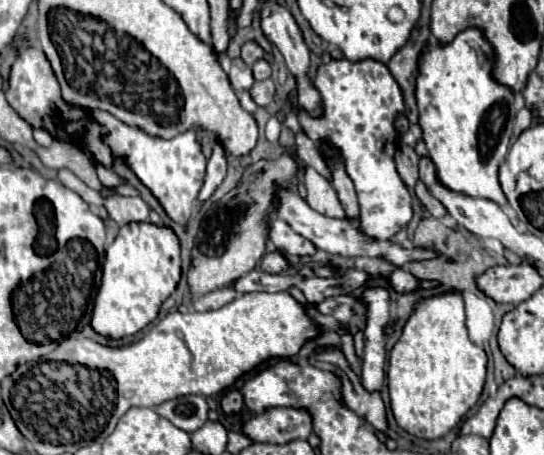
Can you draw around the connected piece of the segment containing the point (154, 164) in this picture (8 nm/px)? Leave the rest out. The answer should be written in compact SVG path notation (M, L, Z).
M94 110L92 114L104 126L104 136L112 154L116 158L122 156L128 162L134 174L152 190L152 194L160 200L160 204L174 222L186 224L193 214L192 211L194 212L198 206L197 196L206 174L206 158L202 154L200 144L196 142L194 130L178 134L172 140L162 140L142 132L140 128L130 128L128 124L120 122L108 112Z

